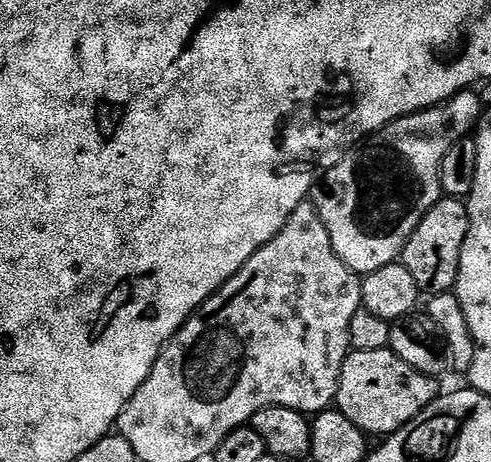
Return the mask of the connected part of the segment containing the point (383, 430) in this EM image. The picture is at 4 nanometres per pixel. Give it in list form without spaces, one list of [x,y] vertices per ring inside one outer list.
[[[390,347],[364,352],[352,351],[341,370],[341,382],[335,395],[335,404],[337,411],[345,414],[345,418],[349,418],[349,422],[353,422],[353,426],[357,426],[368,437],[386,438],[404,428],[409,422],[413,422],[417,414],[421,414],[434,400],[439,399],[441,395],[439,382],[436,377],[413,370],[409,362],[401,362],[401,358],[397,358],[397,354],[393,354]]]

